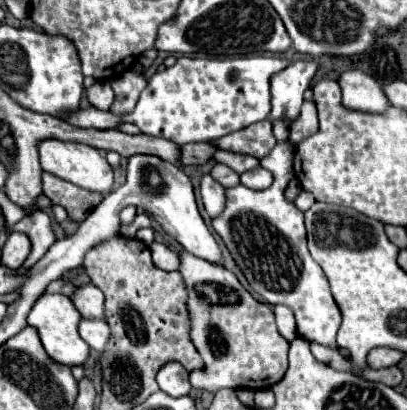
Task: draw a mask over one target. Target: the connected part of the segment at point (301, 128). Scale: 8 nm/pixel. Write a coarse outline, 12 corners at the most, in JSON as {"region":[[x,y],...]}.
{"region":[[303,102],[291,124],[289,142],[301,142],[319,130],[317,108]]}

